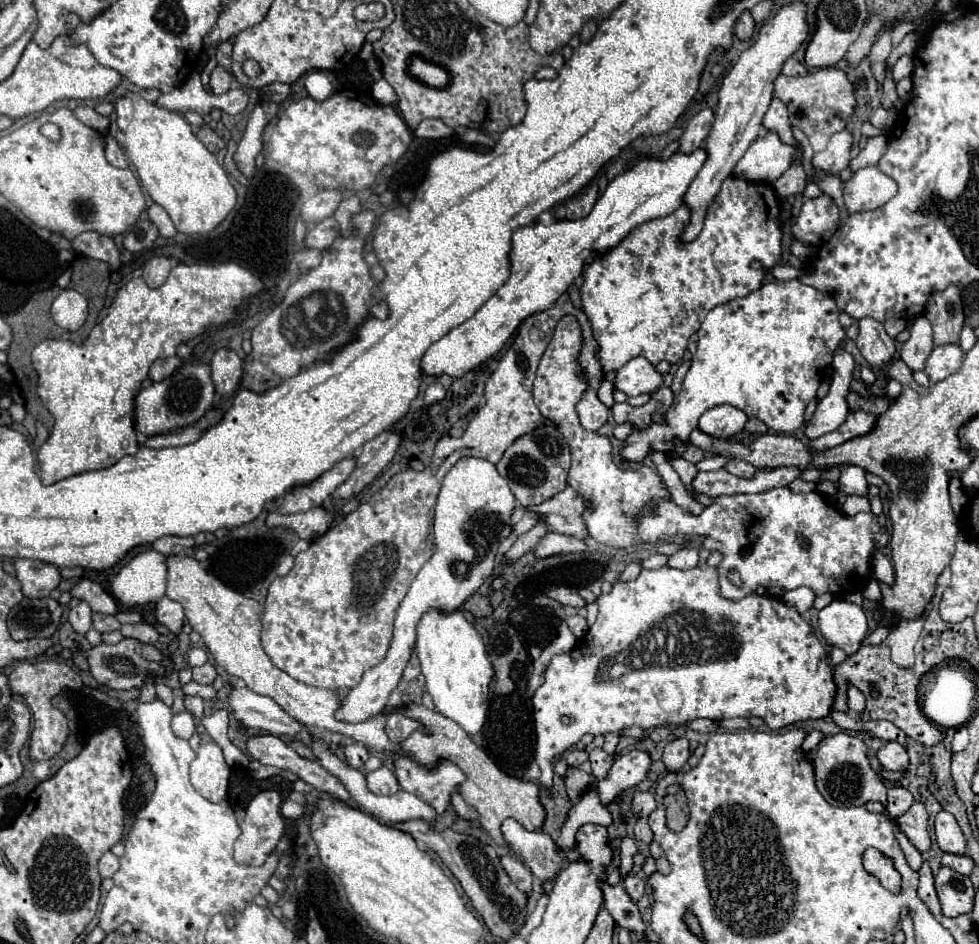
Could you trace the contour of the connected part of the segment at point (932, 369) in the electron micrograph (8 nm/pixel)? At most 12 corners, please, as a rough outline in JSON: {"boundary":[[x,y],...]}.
{"boundary":[[958,345],[934,347],[924,373],[938,383],[962,365]]}

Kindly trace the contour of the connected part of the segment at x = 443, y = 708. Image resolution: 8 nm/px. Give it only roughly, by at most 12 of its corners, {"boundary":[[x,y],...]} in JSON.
{"boundary":[[430,611],[416,653],[436,711],[476,735],[494,669],[460,611]]}

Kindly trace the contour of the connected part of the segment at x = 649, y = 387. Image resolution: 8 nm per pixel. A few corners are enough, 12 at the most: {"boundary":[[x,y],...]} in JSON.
{"boundary":[[646,357],[616,371],[628,397],[656,391],[664,377]]}

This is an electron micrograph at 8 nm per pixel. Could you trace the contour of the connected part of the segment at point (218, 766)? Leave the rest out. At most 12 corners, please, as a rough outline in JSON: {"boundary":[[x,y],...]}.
{"boundary":[[202,743],[190,765],[194,789],[226,799],[230,767],[222,749]]}

